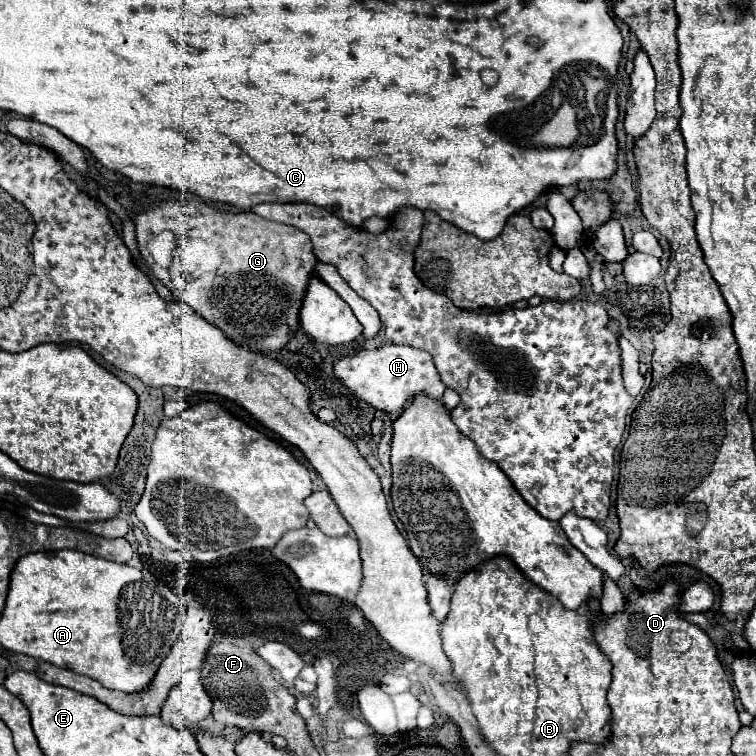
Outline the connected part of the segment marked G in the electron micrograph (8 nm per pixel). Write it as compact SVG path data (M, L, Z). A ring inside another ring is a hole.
M169 200L163 202L159 206L153 206L145 212L141 212L135 220L135 232L137 232L137 242L139 242L139 250L149 266L149 270L155 274L157 280L161 280L179 300L187 302L193 310L197 310L205 320L209 320L211 324L215 324L217 328L221 328L229 338L233 338L237 344L247 346L251 350L257 352L265 352L265 350L279 350L289 342L289 336L295 332L295 328L299 326L299 308L301 308L301 300L305 296L305 288L309 282L309 276L313 274L313 268L317 266L317 258L313 254L313 244L309 240L309 236L305 236L305 232L293 228L293 226L285 226L279 222L271 222L265 220L261 216L257 216L255 212L221 212L213 206L207 206L205 202L199 200Z

